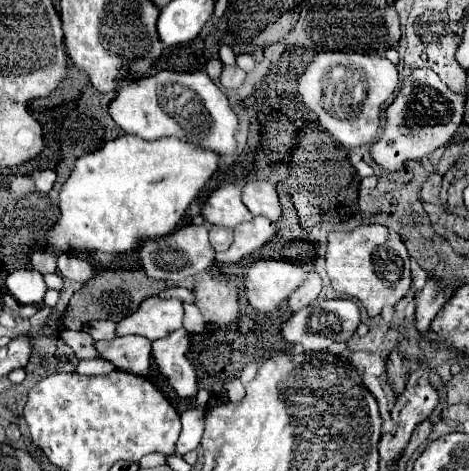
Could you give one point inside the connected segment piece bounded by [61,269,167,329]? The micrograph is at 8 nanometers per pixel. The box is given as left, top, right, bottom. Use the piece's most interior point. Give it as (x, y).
(114, 295)

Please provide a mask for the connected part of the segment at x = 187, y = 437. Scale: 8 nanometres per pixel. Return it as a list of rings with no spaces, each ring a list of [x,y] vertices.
[[[187,409],[181,413],[181,437],[177,441],[177,453],[185,455],[187,451],[197,449],[197,445],[201,443],[203,437],[203,415],[197,409]]]

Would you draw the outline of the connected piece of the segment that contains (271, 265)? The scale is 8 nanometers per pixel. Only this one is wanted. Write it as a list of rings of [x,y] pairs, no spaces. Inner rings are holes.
[[[275,259],[255,261],[245,275],[245,295],[253,309],[261,313],[275,311],[305,281],[307,273],[289,263]]]

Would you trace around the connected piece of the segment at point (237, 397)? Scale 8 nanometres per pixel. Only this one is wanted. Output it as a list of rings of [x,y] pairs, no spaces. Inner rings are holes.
[[[239,379],[227,383],[225,389],[227,389],[227,395],[229,395],[229,401],[241,401],[243,395],[245,395],[245,389],[243,389],[243,385],[241,385]]]

